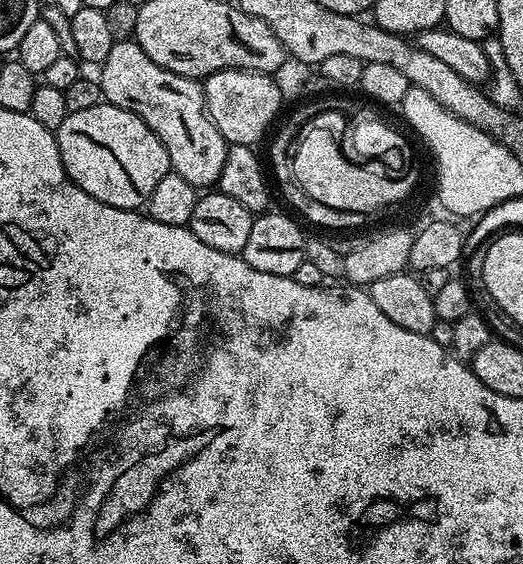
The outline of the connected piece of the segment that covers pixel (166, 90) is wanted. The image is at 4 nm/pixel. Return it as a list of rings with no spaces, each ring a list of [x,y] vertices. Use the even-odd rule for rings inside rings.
[[[119,39],[109,51],[109,59],[105,59],[98,70],[97,80],[103,89],[103,100],[106,104],[116,105],[137,115],[151,128],[153,135],[157,135],[157,139],[161,139],[171,160],[171,168],[174,173],[181,175],[181,179],[189,179],[189,183],[193,183],[197,187],[211,187],[218,182],[221,167],[225,167],[225,155],[229,146],[221,135],[221,131],[217,131],[210,115],[207,114],[207,100],[203,97],[202,84],[196,78],[182,77],[180,73],[174,73],[153,63],[153,59],[149,59],[149,55],[145,55],[145,51],[139,46],[138,41]]]

